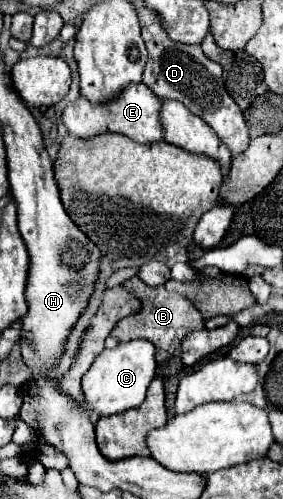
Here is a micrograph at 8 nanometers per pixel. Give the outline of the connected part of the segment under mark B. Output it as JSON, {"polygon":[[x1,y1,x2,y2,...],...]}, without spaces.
{"polygon":[[133,276,133,278,125,280,121,286,141,300,140,311,120,320,111,333,113,336,117,336,121,342,135,340,135,338,151,340,155,344,155,348,157,348,157,358,167,360,177,352,177,348,181,346,181,340,189,332,205,328,205,320,199,314,199,310,193,306,193,302,189,302,185,296,181,296,177,292,165,290,163,284,151,288,151,286,143,284,137,276]]}

